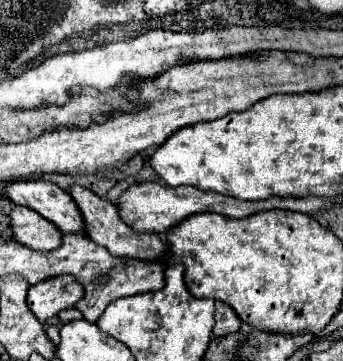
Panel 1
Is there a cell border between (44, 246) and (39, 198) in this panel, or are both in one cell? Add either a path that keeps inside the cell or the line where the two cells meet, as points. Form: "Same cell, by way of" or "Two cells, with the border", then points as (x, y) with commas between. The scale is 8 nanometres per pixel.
Two cells, with the border (13, 205), (31, 208), (35, 213), (40, 214), (42, 218), (52, 222), (63, 235)

